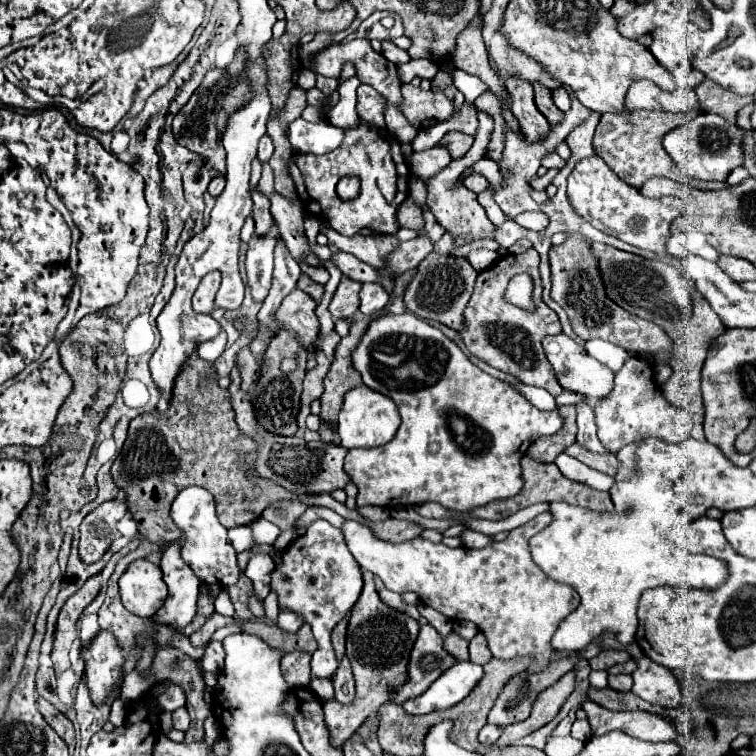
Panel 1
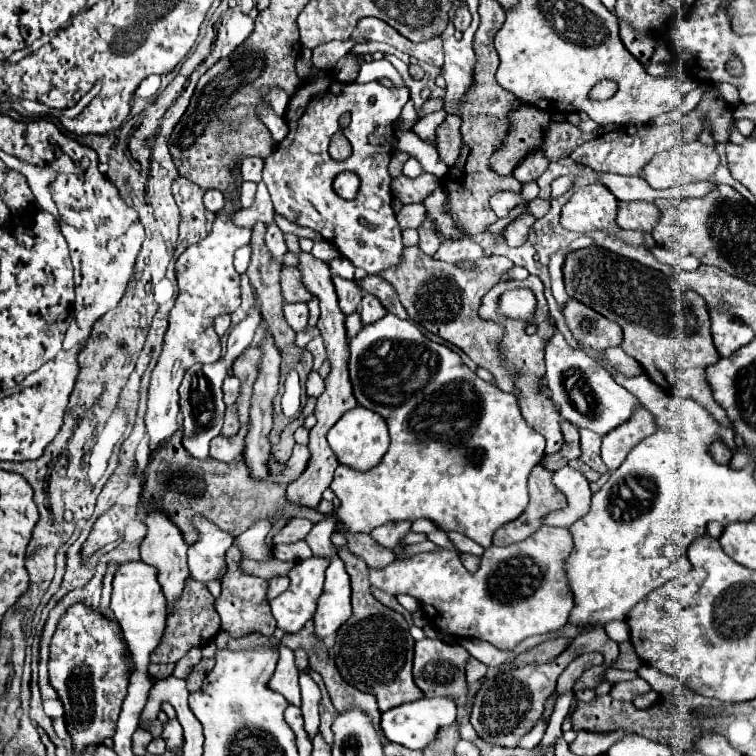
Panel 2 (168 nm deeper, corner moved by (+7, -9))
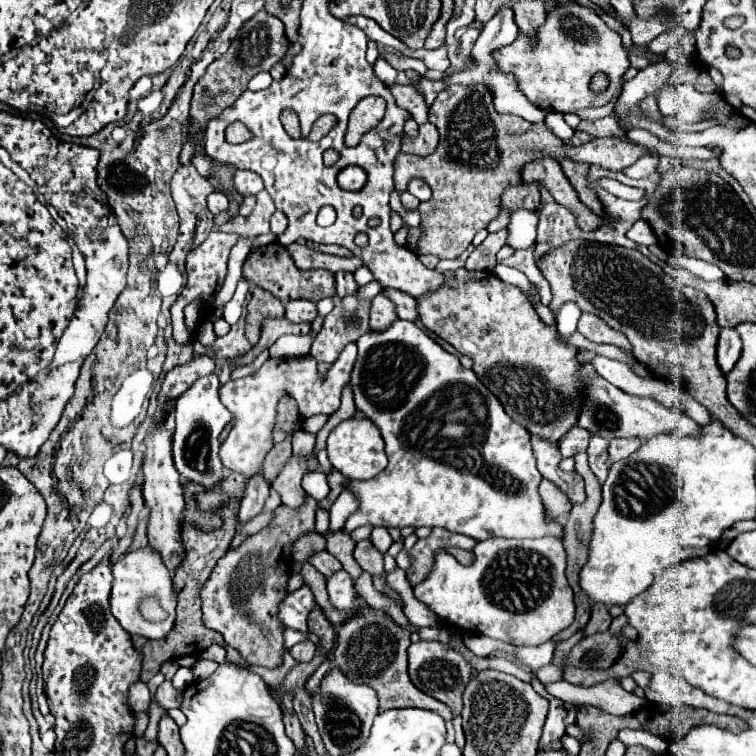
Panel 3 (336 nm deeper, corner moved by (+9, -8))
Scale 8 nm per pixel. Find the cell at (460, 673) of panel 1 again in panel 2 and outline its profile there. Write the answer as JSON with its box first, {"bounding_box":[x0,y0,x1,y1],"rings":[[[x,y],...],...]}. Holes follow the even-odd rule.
{"bounding_box":[380,698,456,750],"rings":[[[422,698],[418,702],[402,704],[396,708],[390,708],[380,718],[380,730],[384,738],[392,744],[400,744],[410,750],[424,750],[436,740],[436,734],[444,726],[452,726],[456,718],[456,704],[448,698]]]}

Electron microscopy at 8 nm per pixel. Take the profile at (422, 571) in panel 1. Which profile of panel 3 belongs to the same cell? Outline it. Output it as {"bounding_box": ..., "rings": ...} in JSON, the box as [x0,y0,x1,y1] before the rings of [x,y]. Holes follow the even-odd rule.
{"bounding_box":[416,537,574,645],"rings":[[[562,537],[486,539],[472,553],[474,563],[464,567],[446,549],[438,549],[428,577],[416,585],[416,599],[426,603],[442,623],[512,645],[542,645],[574,621],[574,595],[564,577],[566,551]]]}

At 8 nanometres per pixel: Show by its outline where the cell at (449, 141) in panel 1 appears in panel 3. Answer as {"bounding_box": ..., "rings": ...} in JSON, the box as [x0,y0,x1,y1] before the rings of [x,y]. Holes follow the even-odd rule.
{"bounding_box":[402,121,440,157],"rings":[[[426,121],[424,125],[418,127],[416,137],[410,137],[408,133],[404,133],[404,137],[402,137],[402,151],[424,157],[424,155],[430,155],[430,153],[436,151],[438,141],[440,141],[440,133],[438,133],[436,125]]]}

